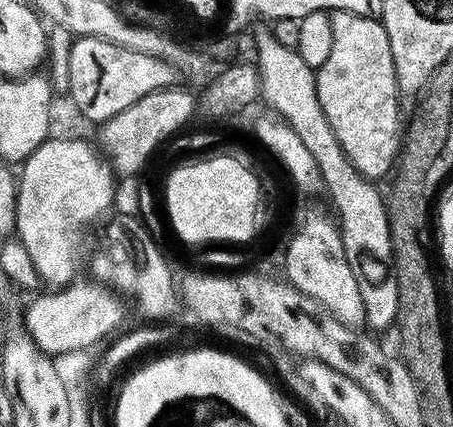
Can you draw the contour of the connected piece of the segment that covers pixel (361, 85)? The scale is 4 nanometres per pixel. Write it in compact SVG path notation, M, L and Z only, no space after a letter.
M359 17L354 20L355 27L333 26L332 48L327 60L315 76L315 87L319 90L319 101L323 106L325 117L329 117L329 125L333 125L333 133L337 133L337 141L341 141L341 149L349 157L360 175L372 181L380 181L392 174L401 154L401 130L399 131L399 99L400 89L395 83L393 57L389 49L389 37L385 33L382 22L375 17Z

